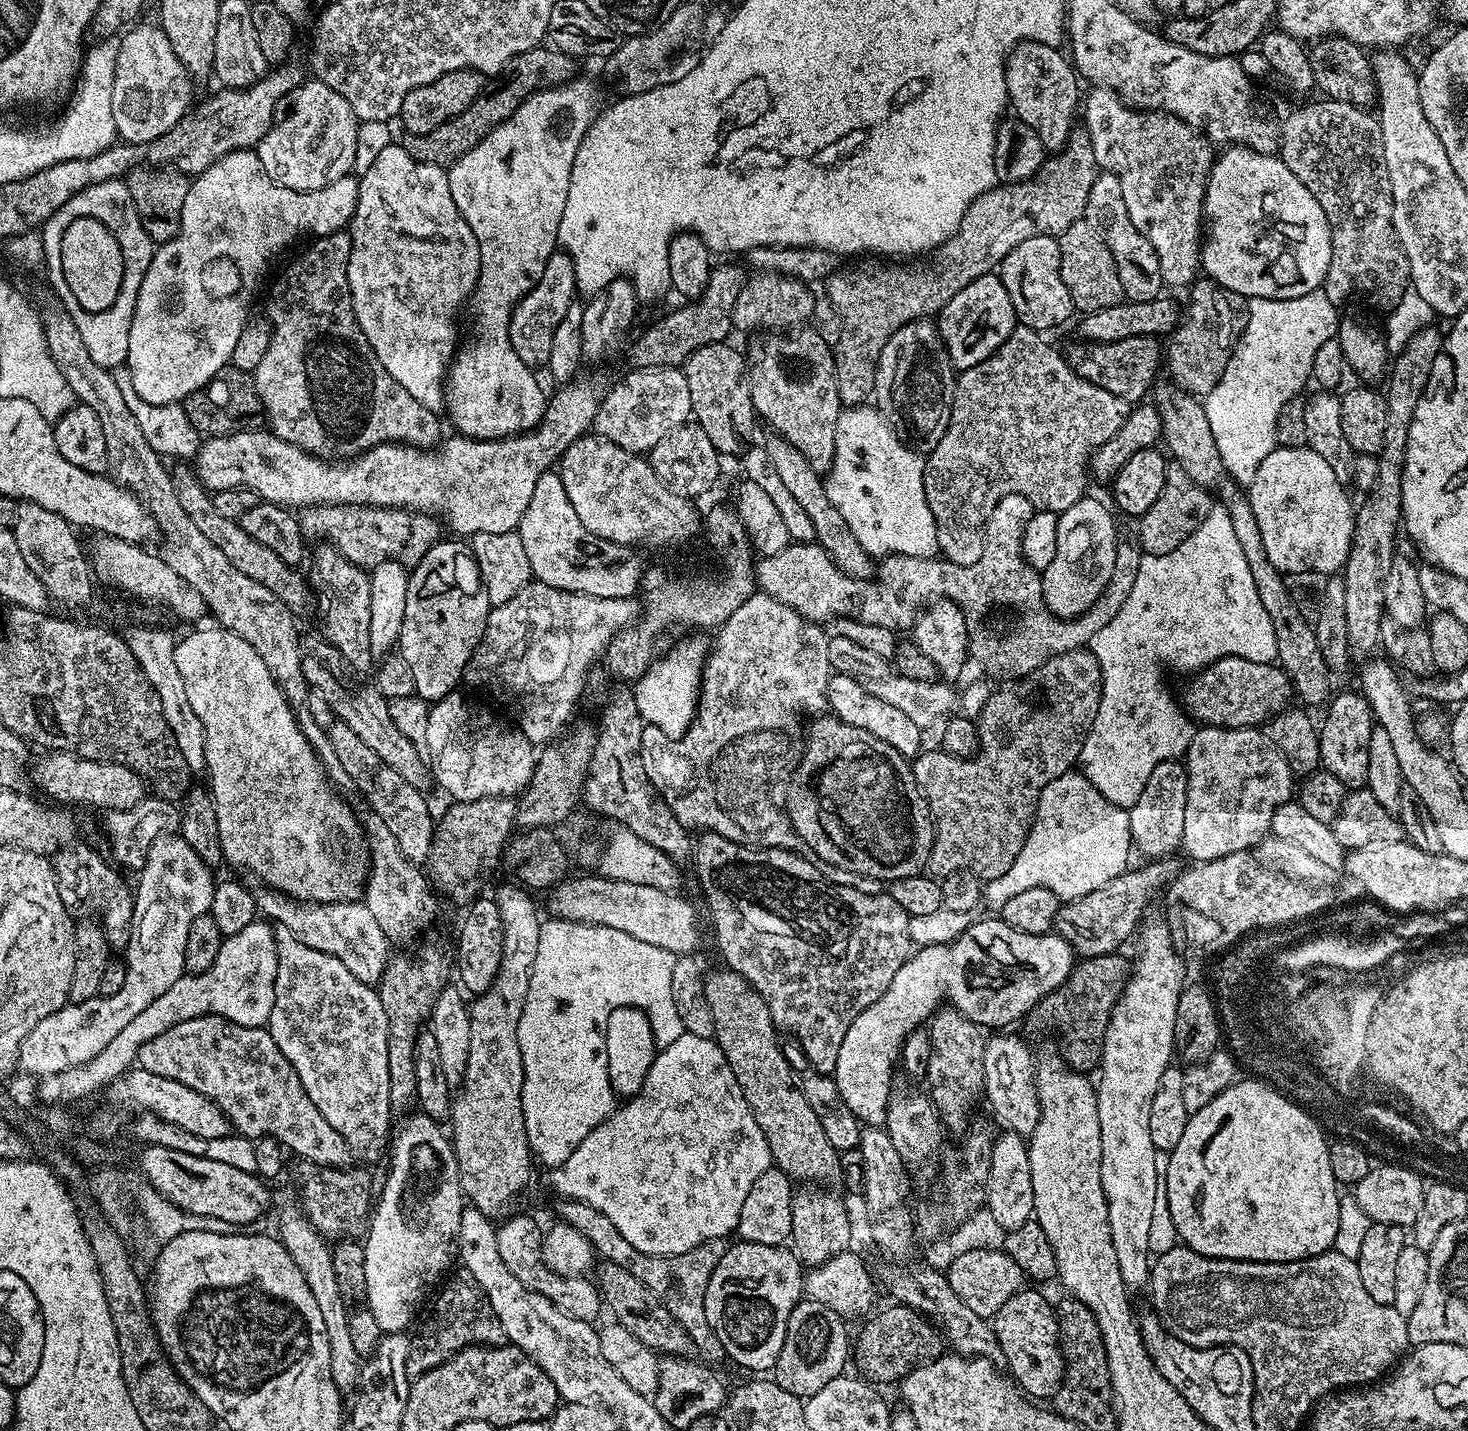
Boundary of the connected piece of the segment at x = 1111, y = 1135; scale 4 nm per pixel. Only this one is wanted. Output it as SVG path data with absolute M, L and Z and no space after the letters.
M1167 923L1147 924L1139 933L1140 953L1136 956L1136 965L1132 972L1130 968L1122 994L1115 997L1112 1005L1112 1017L1100 1049L1100 1081L1097 1079L1094 1084L1098 1126L1102 1130L1102 1190L1108 1203L1108 1225L1114 1254L1118 1254L1118 1270L1122 1270L1122 1282L1132 1294L1143 1288L1145 1291L1150 1284L1150 1221L1154 1219L1154 1198L1162 1191L1162 1174L1156 1165L1158 1153L1154 1142L1150 1142L1150 1102L1154 1102L1162 1074L1166 1074L1174 1060L1174 1017L1178 1014L1180 992L1186 986L1184 964L1172 945L1173 933Z

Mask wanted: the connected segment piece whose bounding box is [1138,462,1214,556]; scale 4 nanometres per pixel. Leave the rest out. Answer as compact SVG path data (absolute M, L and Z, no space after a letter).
M1169 463L1166 482L1162 482L1162 494L1158 494L1154 506L1150 506L1150 510L1146 510L1146 514L1139 517L1140 548L1150 556L1170 554L1170 550L1178 550L1178 546L1182 546L1182 542L1186 542L1186 538L1190 538L1190 534L1194 534L1194 530L1198 530L1198 526L1202 526L1202 522L1206 522L1206 518L1213 515L1211 499L1213 497L1208 489L1198 486L1198 482L1194 482L1194 478L1190 478L1190 474L1186 474L1180 464Z

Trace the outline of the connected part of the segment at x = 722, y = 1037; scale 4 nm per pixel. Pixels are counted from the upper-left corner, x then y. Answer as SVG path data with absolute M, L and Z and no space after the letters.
M720 966L717 972L709 971L704 978L704 989L710 1014L714 1014L716 1045L720 1047L722 1054L726 1054L730 1070L734 1070L734 1078L738 1078L742 1094L746 1094L746 1102L754 1114L754 1122L758 1122L770 1146L773 1165L781 1168L793 1182L803 1182L808 1186L839 1185L840 1153L834 1146L830 1146L826 1133L822 1130L822 1122L818 1122L818 1114L810 1110L810 1102L806 1102L806 1094L802 1094L796 1073L786 1062L782 1040L779 1040L781 1037L776 1024L770 1018L770 1010L762 994L758 994L758 990L754 990L754 986L746 978L742 978L742 974L727 966Z

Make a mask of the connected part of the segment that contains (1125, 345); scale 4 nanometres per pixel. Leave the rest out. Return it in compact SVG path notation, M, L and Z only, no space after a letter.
M1135 336L1122 342L1109 344L1093 344L1091 342L1076 342L1069 352L1066 352L1068 364L1086 382L1094 382L1094 386L1102 386L1111 394L1120 395L1129 402L1140 402L1144 396L1153 391L1157 383L1156 371L1162 368L1162 344L1154 336Z

